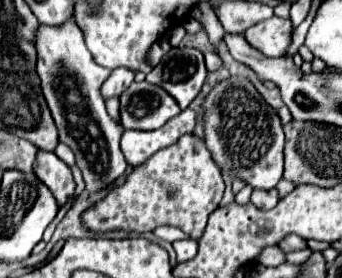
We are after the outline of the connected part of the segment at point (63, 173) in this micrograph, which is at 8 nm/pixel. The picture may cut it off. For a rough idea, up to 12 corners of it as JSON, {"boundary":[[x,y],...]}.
{"boundary":[[38,152],[34,174],[58,206],[76,190],[72,170],[54,152]]}

